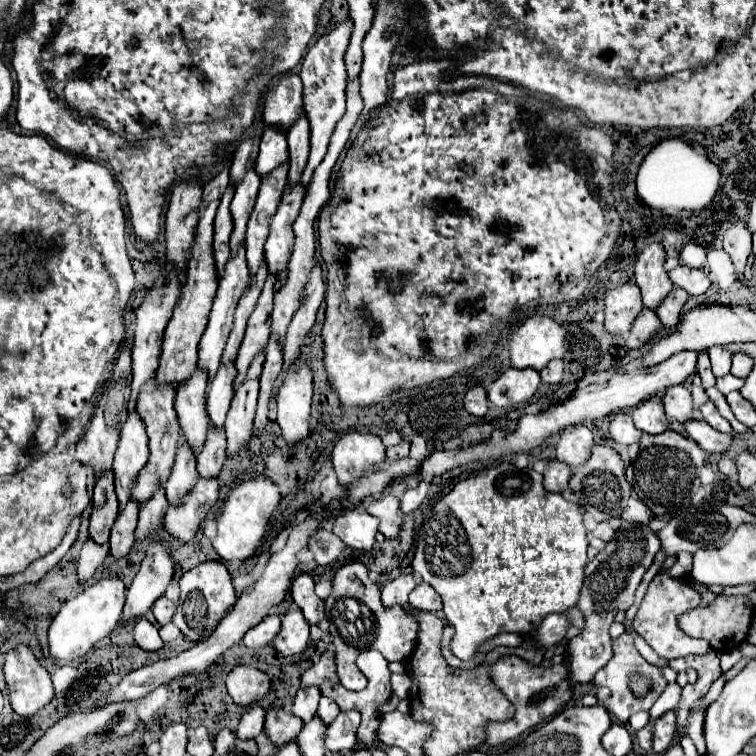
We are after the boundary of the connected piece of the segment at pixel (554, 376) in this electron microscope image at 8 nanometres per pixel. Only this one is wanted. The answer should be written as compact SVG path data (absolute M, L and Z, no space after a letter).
M553 360L541 370L541 380L545 384L559 384L563 380L563 360Z

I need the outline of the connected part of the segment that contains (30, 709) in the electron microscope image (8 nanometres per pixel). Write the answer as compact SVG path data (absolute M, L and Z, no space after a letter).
M27 646L5 656L5 682L11 706L19 716L35 716L53 698L51 676Z

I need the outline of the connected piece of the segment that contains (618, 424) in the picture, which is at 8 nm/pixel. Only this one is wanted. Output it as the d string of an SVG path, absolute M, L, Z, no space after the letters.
M619 412L613 416L613 420L609 424L609 432L617 444L625 444L625 446L639 442L643 436L643 432L639 428L635 428L635 424L627 412Z

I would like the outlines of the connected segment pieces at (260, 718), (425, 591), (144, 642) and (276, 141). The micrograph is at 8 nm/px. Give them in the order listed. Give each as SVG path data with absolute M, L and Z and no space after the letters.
M251 706L243 712L235 736L239 736L239 740L257 738L263 732L263 722L265 722L265 710L261 706Z
M419 584L411 596L409 596L409 604L417 610L425 610L425 612L441 612L441 600L439 594L429 586L429 584Z
M139 618L133 624L133 636L135 636L137 646L147 650L147 652L155 652L155 650L163 648L163 640L159 638L157 628L151 622L147 622L145 618Z
M267 126L263 130L263 138L259 144L259 156L255 160L255 170L259 172L261 178L265 178L285 162L287 162L285 132L281 132L273 126Z

